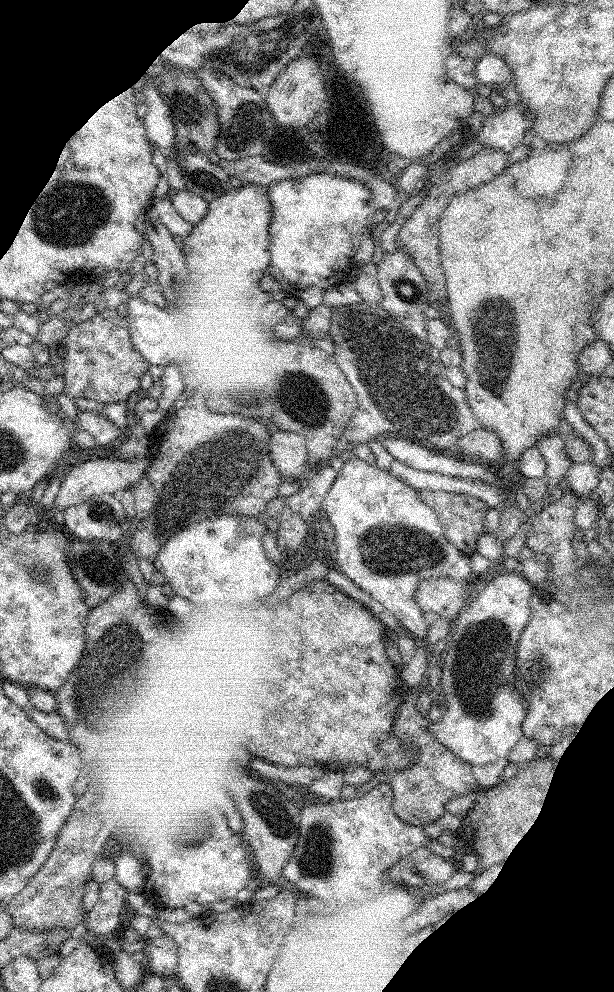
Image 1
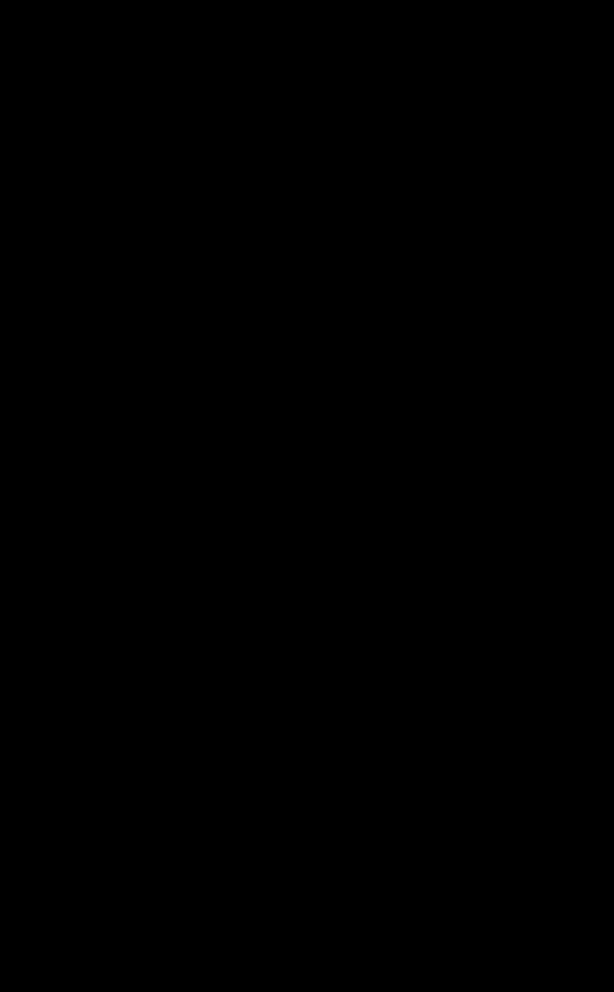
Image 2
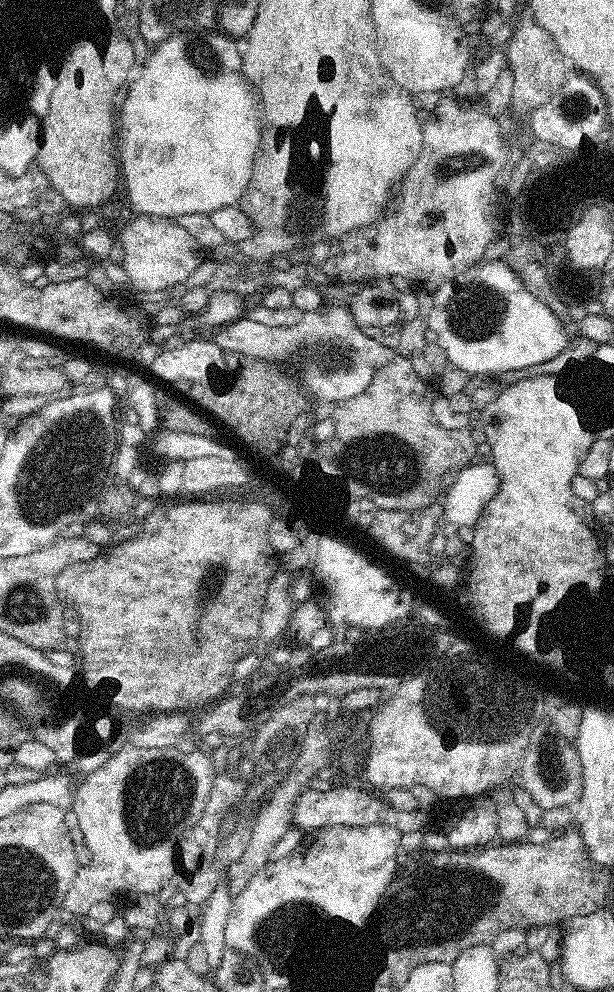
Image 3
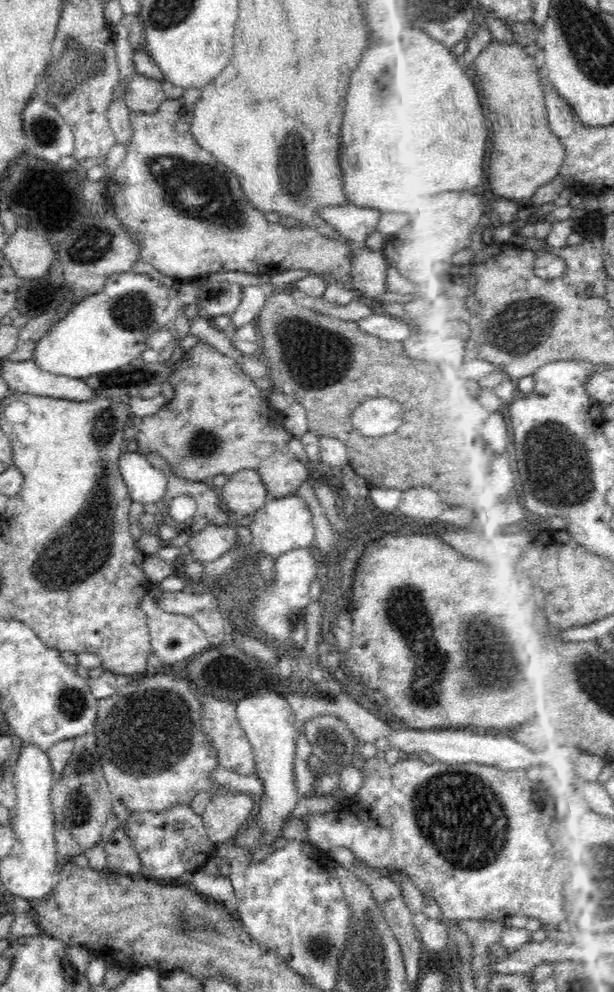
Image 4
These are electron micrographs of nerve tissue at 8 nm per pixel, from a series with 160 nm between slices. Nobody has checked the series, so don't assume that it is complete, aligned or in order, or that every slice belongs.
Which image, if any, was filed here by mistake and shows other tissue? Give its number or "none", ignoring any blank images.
none

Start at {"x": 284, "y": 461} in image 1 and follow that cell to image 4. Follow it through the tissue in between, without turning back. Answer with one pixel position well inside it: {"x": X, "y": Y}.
{"x": 245, "y": 492}

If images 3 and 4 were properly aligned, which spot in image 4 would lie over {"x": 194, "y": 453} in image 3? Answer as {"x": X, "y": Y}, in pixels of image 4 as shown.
{"x": 434, "y": 480}

